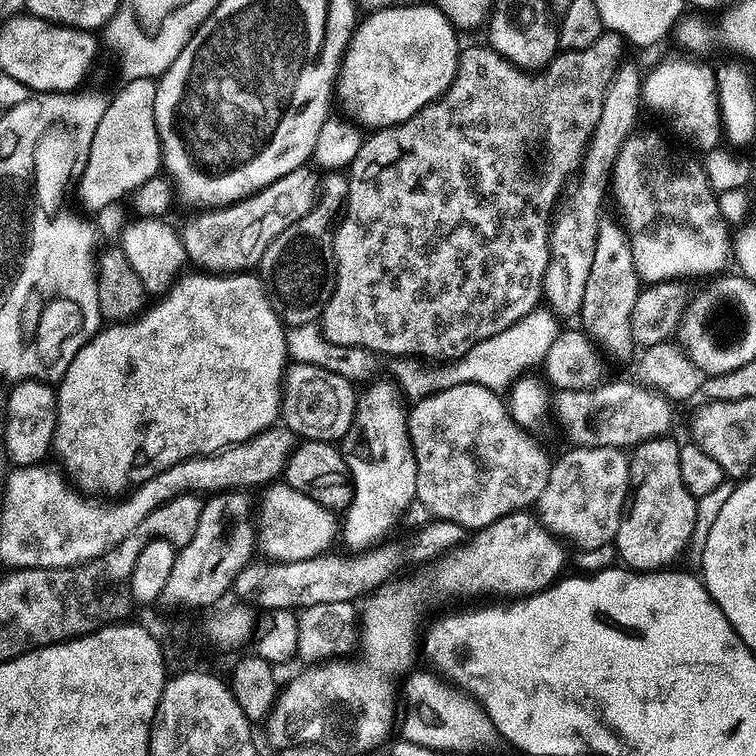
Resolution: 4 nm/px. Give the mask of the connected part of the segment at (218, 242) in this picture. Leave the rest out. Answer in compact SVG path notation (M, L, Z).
M300 167L236 204L193 215L196 217L182 228L185 257L200 267L197 269L208 274L240 274L255 269L260 262L261 249L252 248L252 236L256 240L261 239L260 241L265 239L263 220L288 216L284 218L293 221L306 215L318 199L318 178L316 182L315 174L317 175L311 167Z

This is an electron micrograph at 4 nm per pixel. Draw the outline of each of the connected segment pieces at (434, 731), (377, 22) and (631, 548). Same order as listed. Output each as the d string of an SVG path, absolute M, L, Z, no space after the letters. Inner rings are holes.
M416 670L403 681L402 696L407 706L418 706L420 696L428 696L424 700L424 713L418 717L421 727L428 729L428 736L424 738L425 745L436 751L454 751L457 754L463 752L480 752L483 748L491 746L498 740L498 733L490 722L490 718L484 713L484 707L473 700L471 695L452 696L452 692L444 692L444 688L436 688L428 677L432 674L428 670Z
M432 4L378 9L364 17L348 42L334 96L357 125L379 130L409 120L446 91L456 76L462 44L456 41L457 29Z
M667 435L657 436L655 439L643 440L641 444L631 449L628 461L628 498L624 505L624 515L620 518L620 525L616 531L614 548L620 551L625 565L632 570L660 570L668 564L693 539L694 526L698 522L697 497L686 490L682 482L682 470L678 470L678 454L680 444L667 440Z

